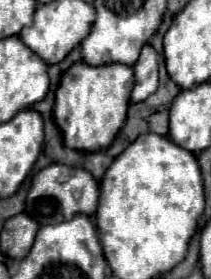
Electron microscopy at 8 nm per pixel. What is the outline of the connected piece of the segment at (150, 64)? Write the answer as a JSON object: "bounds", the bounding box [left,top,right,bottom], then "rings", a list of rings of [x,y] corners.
{"bounds":[131,45,159,103],"rings":[[[145,45],[141,49],[141,55],[139,55],[137,63],[133,65],[133,69],[135,69],[135,87],[133,87],[133,93],[131,93],[133,103],[143,101],[157,91],[157,85],[159,85],[157,57],[159,55],[151,45]]]}

